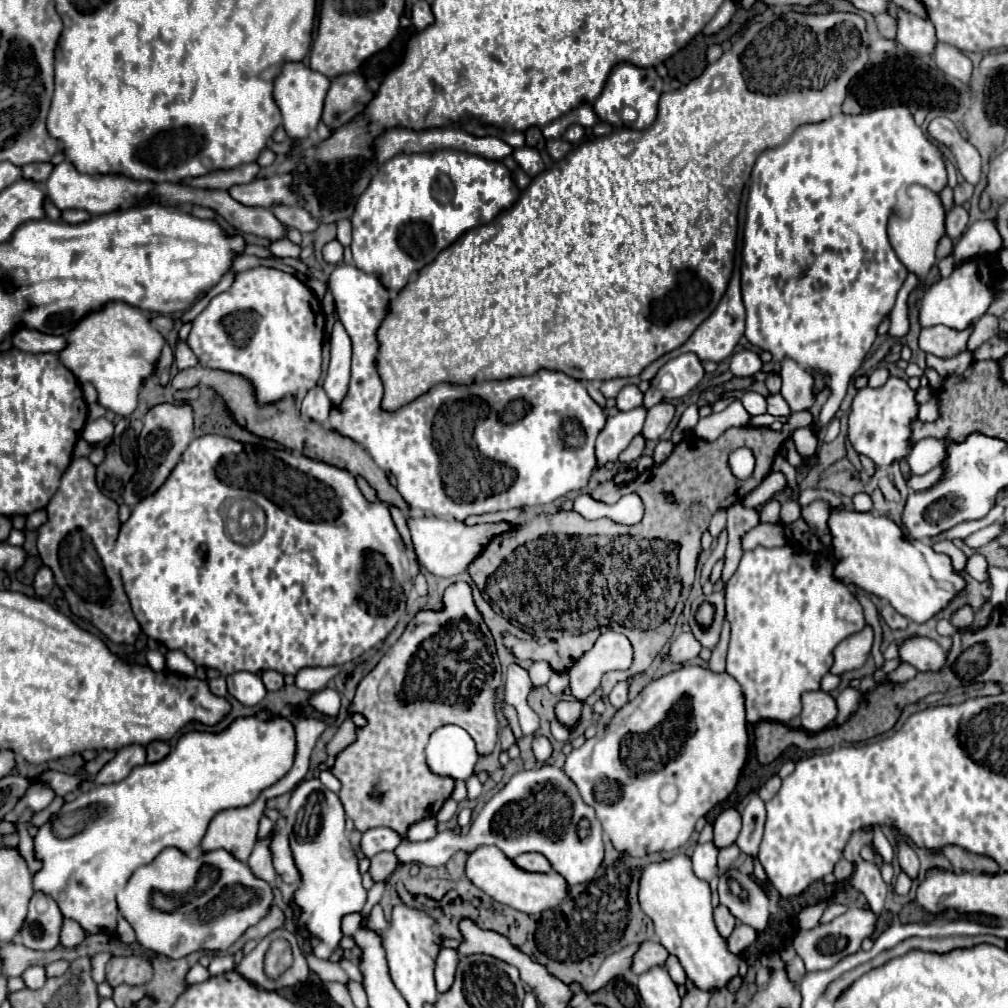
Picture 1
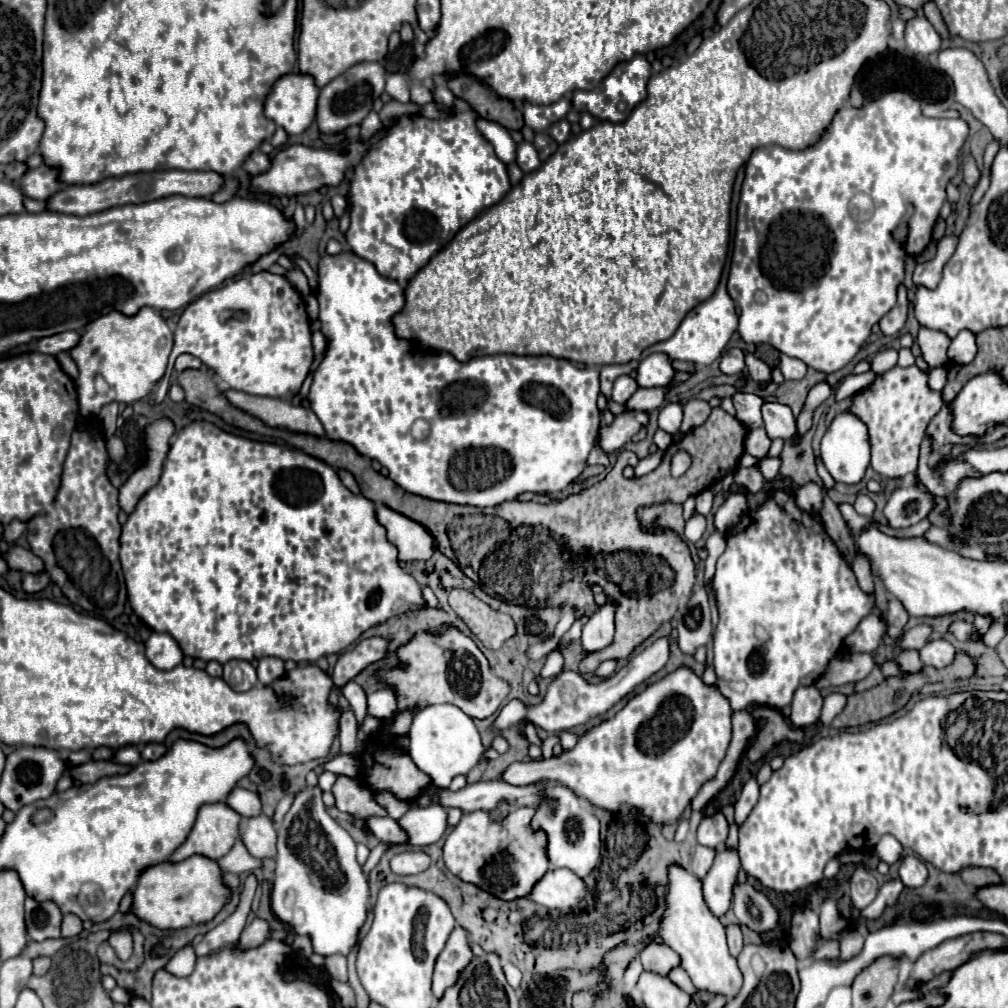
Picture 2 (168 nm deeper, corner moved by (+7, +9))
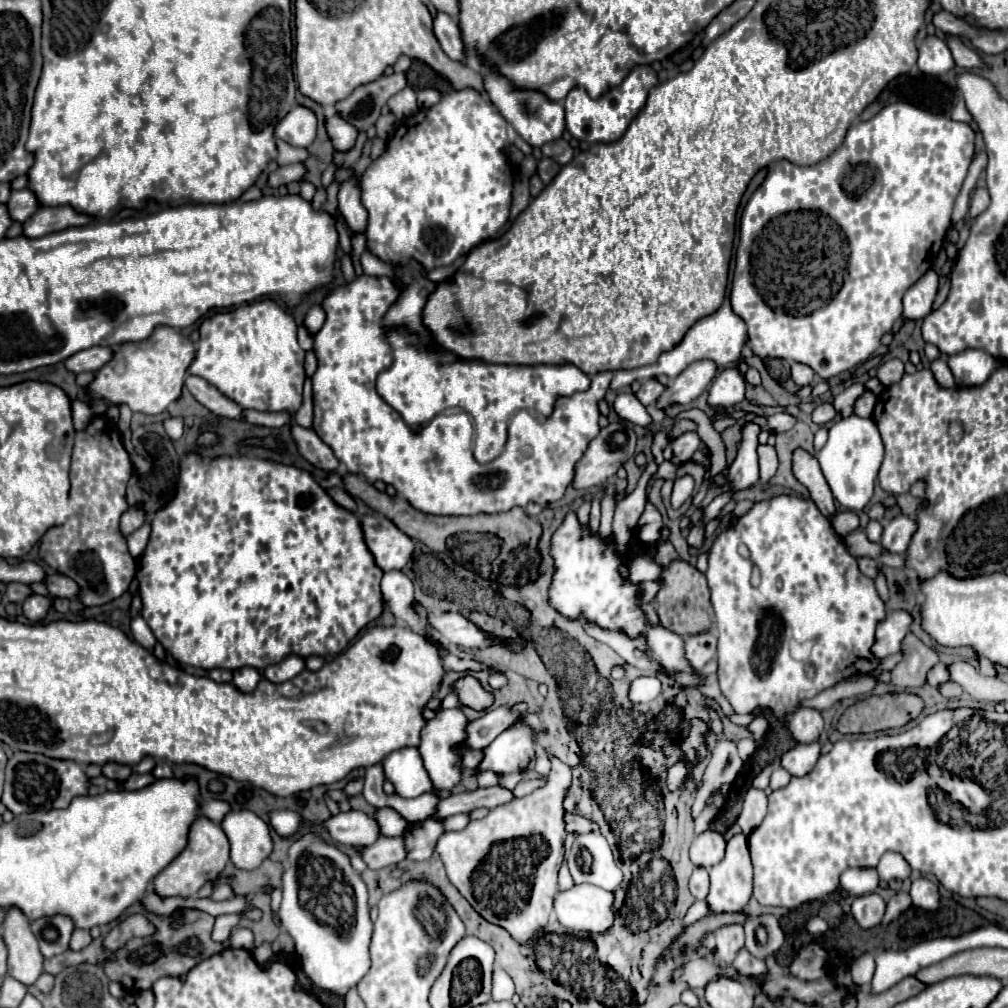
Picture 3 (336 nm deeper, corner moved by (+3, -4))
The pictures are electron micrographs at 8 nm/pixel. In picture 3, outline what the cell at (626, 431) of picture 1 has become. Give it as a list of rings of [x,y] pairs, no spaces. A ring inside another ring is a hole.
[[[696,361],[692,363],[688,369],[684,369],[670,387],[666,387],[666,391],[658,397],[656,407],[658,409],[666,409],[674,403],[678,405],[688,405],[690,401],[694,401],[714,379],[716,375],[716,365],[712,361]]]

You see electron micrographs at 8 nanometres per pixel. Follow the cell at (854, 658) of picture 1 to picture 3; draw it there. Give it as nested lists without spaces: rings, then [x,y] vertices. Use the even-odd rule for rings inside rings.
[[[892,611],[884,621],[876,627],[876,641],[872,645],[872,653],[876,659],[886,659],[900,651],[900,643],[904,635],[910,631],[912,617],[906,611]]]

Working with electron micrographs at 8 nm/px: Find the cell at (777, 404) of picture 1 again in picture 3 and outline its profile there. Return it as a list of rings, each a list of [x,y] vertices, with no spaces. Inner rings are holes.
[[[794,449],[794,453],[792,453],[792,473],[804,487],[808,487],[814,503],[818,505],[818,509],[826,517],[836,513],[832,491],[828,489],[828,483],[826,483],[822,469],[818,465],[818,459],[812,453],[808,453],[804,449]]]

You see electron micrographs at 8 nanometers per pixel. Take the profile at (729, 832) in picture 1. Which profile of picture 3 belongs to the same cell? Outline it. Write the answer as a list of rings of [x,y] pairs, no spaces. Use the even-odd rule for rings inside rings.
[[[706,831],[694,839],[690,847],[690,859],[694,865],[710,869],[712,865],[724,859],[724,847],[726,847],[726,841],[720,833]]]

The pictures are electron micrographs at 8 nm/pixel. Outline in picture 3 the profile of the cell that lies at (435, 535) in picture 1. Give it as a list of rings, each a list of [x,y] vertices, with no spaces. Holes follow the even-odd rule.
[[[364,515],[362,529],[366,545],[380,569],[404,569],[404,565],[412,559],[414,541],[396,525],[392,525],[392,521],[378,515]]]

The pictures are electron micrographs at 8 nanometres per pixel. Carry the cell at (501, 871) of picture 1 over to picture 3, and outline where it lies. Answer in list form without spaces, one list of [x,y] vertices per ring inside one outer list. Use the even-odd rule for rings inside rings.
[[[574,885],[554,897],[556,919],[568,931],[600,933],[612,925],[614,895],[596,885]]]

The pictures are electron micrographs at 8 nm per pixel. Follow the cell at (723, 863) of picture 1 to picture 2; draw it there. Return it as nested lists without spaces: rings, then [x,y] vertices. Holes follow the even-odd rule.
[[[696,846],[694,848],[694,856],[692,856],[692,866],[690,866],[692,874],[702,880],[708,874],[708,868],[712,866],[714,856],[716,856],[716,850],[704,848],[704,846]]]

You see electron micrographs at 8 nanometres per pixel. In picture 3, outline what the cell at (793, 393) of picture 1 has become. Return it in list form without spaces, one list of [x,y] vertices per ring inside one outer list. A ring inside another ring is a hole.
[[[792,363],[792,381],[794,381],[798,387],[810,385],[810,383],[812,383],[812,377],[814,377],[814,371],[812,371],[808,365]]]

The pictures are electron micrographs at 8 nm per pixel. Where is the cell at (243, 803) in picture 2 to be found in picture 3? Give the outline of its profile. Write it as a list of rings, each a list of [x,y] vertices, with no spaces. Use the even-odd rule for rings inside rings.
[[[212,799],[202,803],[202,815],[206,815],[208,819],[212,819],[214,823],[220,823],[228,813],[230,813],[230,803],[224,799]]]

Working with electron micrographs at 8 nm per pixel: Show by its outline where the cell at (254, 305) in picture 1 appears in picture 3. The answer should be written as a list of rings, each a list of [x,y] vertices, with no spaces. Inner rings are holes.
[[[272,299],[220,311],[202,321],[196,355],[188,373],[206,379],[244,409],[266,413],[288,411],[294,415],[302,405],[302,387],[306,379],[306,353],[298,345],[296,329],[296,319]]]

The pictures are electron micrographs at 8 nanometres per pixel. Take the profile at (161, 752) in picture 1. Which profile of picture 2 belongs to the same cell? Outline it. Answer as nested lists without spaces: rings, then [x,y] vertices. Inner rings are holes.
[[[146,744],[142,748],[142,758],[144,760],[158,760],[164,754],[166,754],[166,746],[164,744]]]

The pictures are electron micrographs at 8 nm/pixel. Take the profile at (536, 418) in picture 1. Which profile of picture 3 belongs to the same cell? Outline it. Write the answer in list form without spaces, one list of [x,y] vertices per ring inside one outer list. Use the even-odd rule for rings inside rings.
[[[360,275],[344,287],[336,287],[326,295],[322,307],[326,321],[314,335],[314,351],[318,357],[318,371],[312,377],[314,389],[314,425],[312,429],[334,451],[336,459],[346,465],[350,473],[362,473],[368,481],[384,481],[402,493],[414,509],[430,515],[478,515],[478,513],[502,513],[512,507],[526,507],[530,501],[548,505],[564,497],[572,485],[572,473],[576,473],[576,461],[588,449],[592,437],[600,433],[598,427],[598,401],[604,399],[612,373],[592,375],[592,383],[584,393],[572,397],[558,397],[552,415],[538,419],[530,411],[518,411],[508,421],[508,439],[504,451],[490,463],[478,463],[474,457],[474,425],[468,413],[440,413],[428,425],[412,429],[402,417],[388,407],[376,393],[376,377],[392,365],[392,345],[388,345],[388,333],[392,329],[382,325],[384,313],[398,301],[400,291],[388,277]]]

